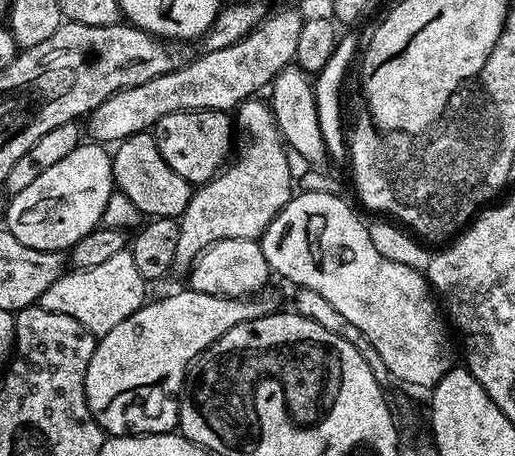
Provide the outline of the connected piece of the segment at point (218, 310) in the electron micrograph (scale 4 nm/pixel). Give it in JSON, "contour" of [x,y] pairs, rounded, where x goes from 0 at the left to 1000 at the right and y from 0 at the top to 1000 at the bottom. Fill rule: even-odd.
{"contour":[[[359,636],[338,640],[317,658],[283,662],[229,715],[212,724],[183,757],[179,794],[171,794],[167,871],[171,890],[208,958],[293,956],[336,947],[346,939],[346,882],[361,840],[361,818],[384,774],[412,759],[450,715],[495,702],[534,682],[536,667],[511,654],[443,654]]]}

